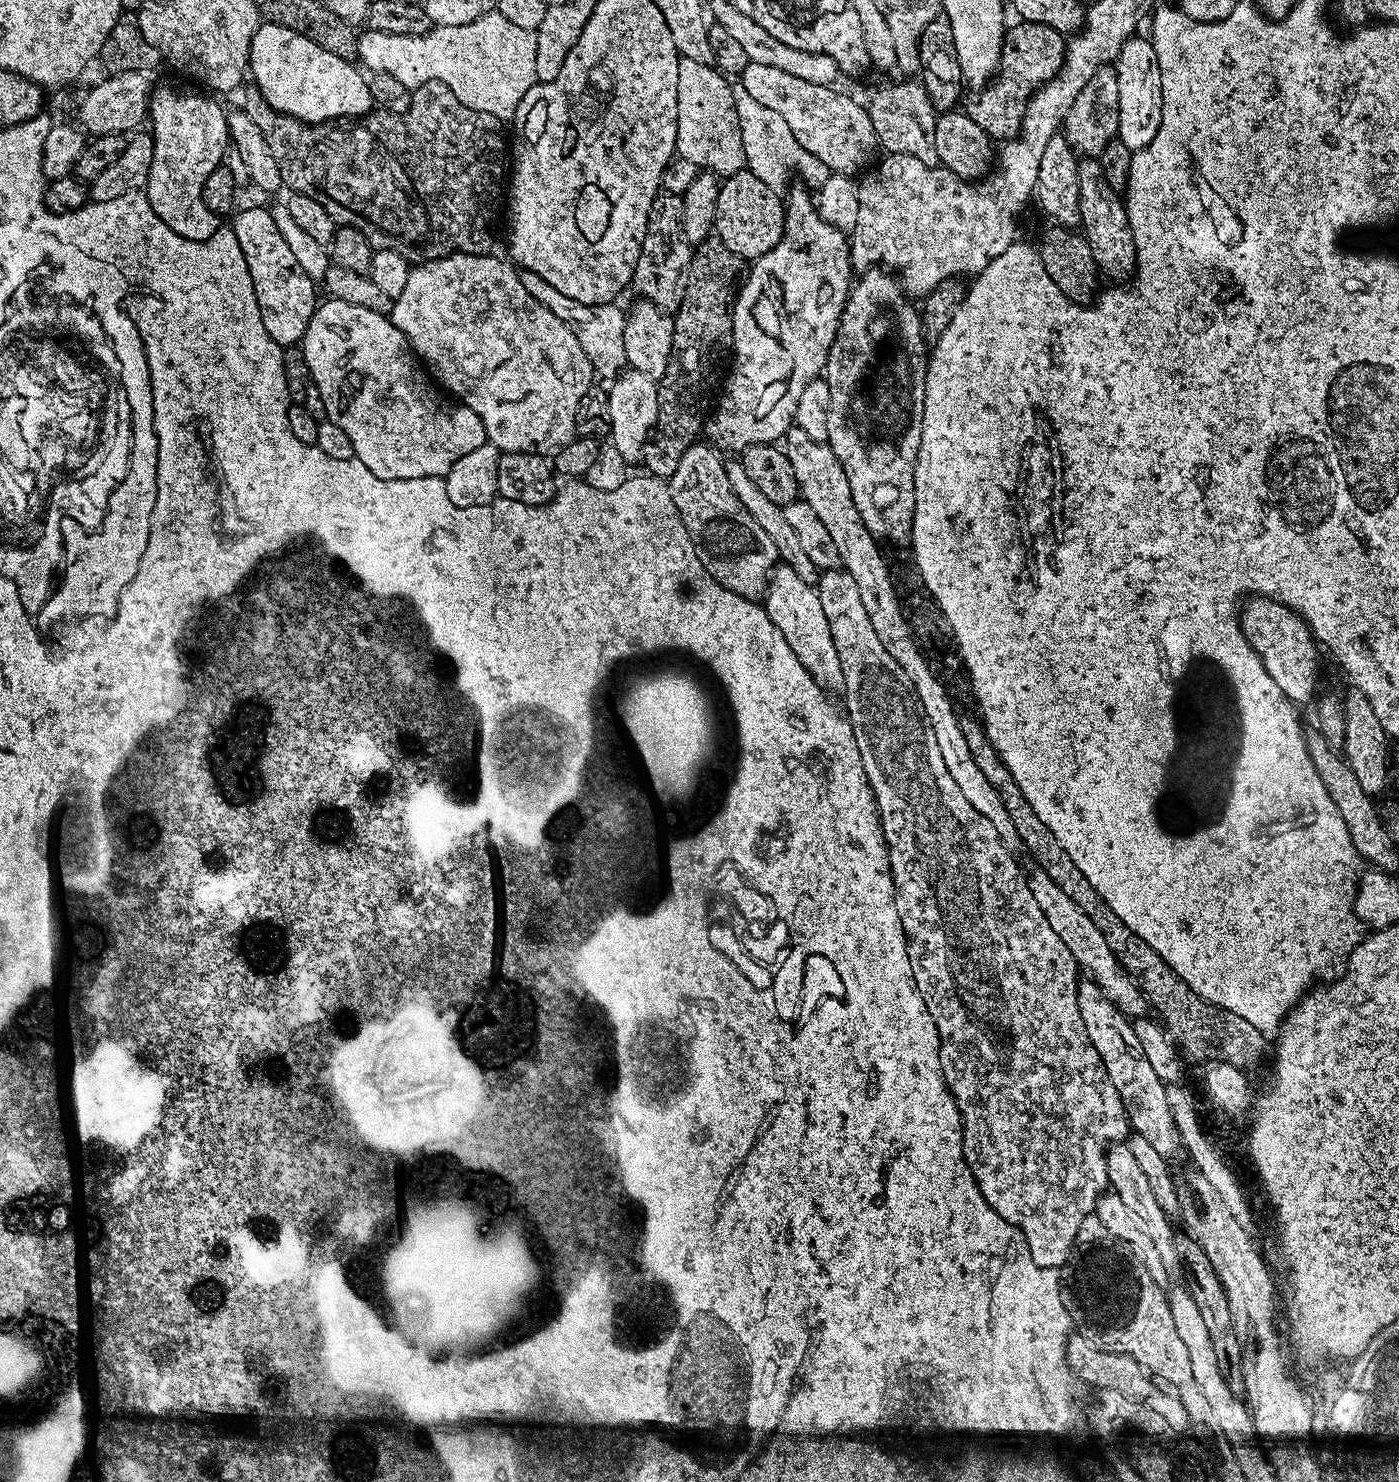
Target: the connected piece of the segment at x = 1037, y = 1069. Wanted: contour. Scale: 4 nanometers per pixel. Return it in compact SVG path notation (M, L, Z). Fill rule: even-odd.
M843 568L828 570L825 573L823 571L817 579L816 589L821 599L822 610L825 611L826 620L830 625L834 647L838 650L838 662L842 664L844 679L842 708L850 725L850 736L858 746L868 785L872 787L876 799L876 809L880 811L880 829L884 831L884 842L888 845L890 883L896 891L898 918L902 922L902 930L908 943L910 970L916 989L922 994L922 1002L930 1018L934 1018L934 1026L938 1030L940 1039L940 1069L944 1075L944 1085L948 1087L948 1093L960 1111L964 1161L982 1198L986 1198L989 1206L1002 1218L1006 1218L1006 1222L1014 1225L1026 1238L1026 1246L1030 1246L1030 1258L1034 1258L1034 1262L1038 1262L1038 1266L1043 1268L1063 1269L1074 1246L1074 1234L1078 1234L1078 1226L1082 1226L1087 1216L1095 1213L1096 1203L1108 1188L1106 1174L1108 1145L1123 1141L1130 1132L1128 1115L1124 1112L1122 1098L1118 1098L1118 1090L1114 1090L1114 1082L1110 1082L1102 1066L1102 1058L1098 1058L1098 1050L1094 1050L1094 1042L1090 1042L1086 1034L1086 1026L1082 1026L1082 1014L1078 1014L1076 959L1072 957L1070 950L1066 950L1066 945L1058 939L1058 934L1054 934L1038 902L1034 902L1034 894L1030 894L1028 876L1020 873L1020 868L1016 865L1017 857L1008 851L1002 838L998 838L998 830L994 830L994 826L986 818L982 818L982 814L978 814L978 810L974 810L970 802L966 802L962 790L958 790L954 778L950 778L950 770L946 770L946 761L942 759L942 754L938 750L934 730L930 730L922 706L902 666L898 666L898 662L890 658L886 646L882 646L852 576Z

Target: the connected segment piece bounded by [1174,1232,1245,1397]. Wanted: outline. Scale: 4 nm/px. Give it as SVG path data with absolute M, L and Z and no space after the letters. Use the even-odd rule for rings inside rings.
M1180 1232L1175 1235L1175 1254L1178 1256L1179 1273L1182 1274L1182 1284L1197 1303L1198 1311L1205 1320L1205 1327L1209 1330L1209 1337L1213 1342L1213 1351L1216 1351L1218 1370L1222 1373L1222 1378L1226 1379L1227 1386L1238 1397L1243 1397L1245 1392L1244 1374L1242 1370L1242 1350L1241 1342L1234 1332L1233 1319L1230 1315L1230 1304L1226 1299L1225 1288L1221 1280L1214 1272L1214 1266L1207 1258L1206 1252L1202 1250L1198 1242L1194 1241L1188 1233Z

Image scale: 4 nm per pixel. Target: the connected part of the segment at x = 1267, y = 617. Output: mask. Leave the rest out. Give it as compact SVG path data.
M1256 596L1243 605L1240 625L1244 631L1245 644L1253 647L1266 672L1274 678L1275 685L1282 689L1282 694L1286 694L1286 698L1297 706L1303 706L1308 699L1309 703L1318 692L1316 683L1320 680L1321 649L1316 637L1308 629L1308 623L1277 600Z

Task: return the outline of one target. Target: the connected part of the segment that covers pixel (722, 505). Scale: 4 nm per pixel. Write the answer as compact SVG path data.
M708 442L694 443L690 450L686 450L682 462L678 462L678 470L674 470L674 474L666 480L672 495L672 507L675 515L680 517L680 522L686 526L690 547L696 551L696 559L705 573L717 580L727 592L759 601L767 592L768 579L772 577L772 570L778 563L776 548L770 534L766 534L766 530L754 522L750 510L746 510L746 506L742 506L734 494L725 461L720 461L719 455L721 453Z

